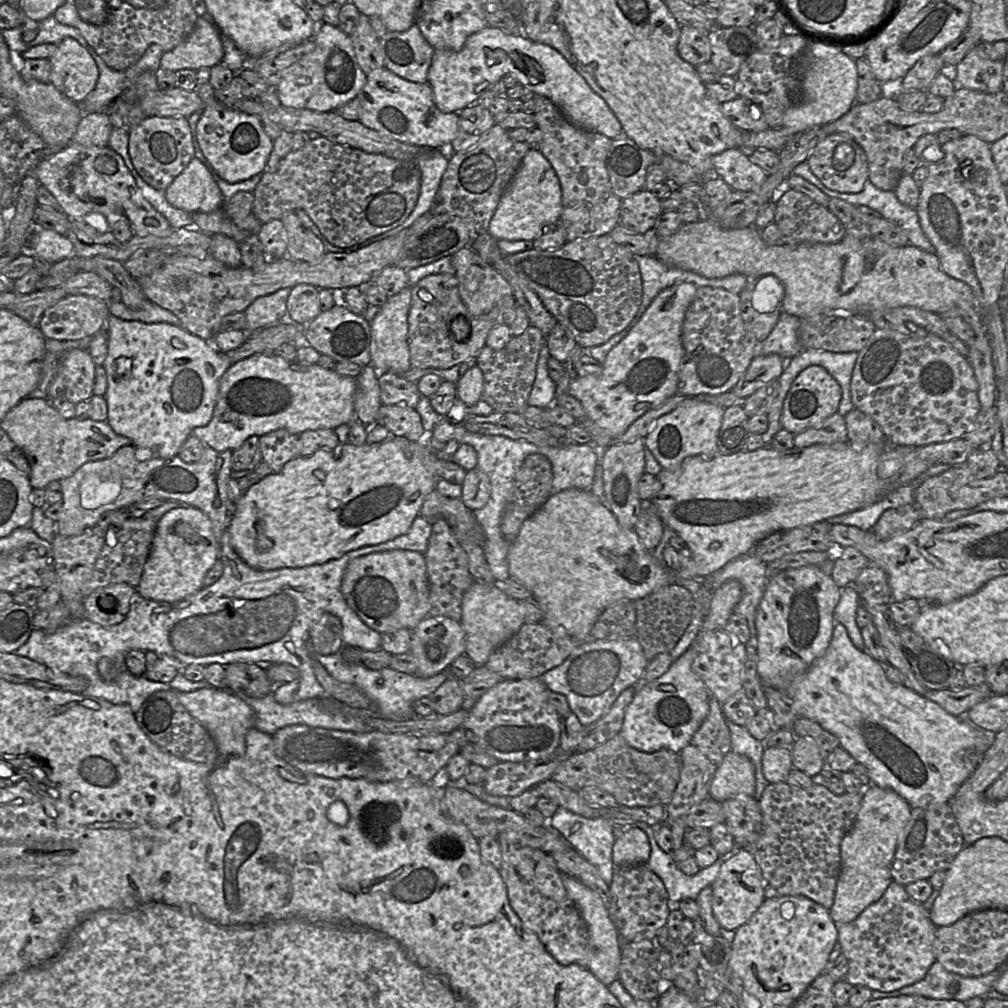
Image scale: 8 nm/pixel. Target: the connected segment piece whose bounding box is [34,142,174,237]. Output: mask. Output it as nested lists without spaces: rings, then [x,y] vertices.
[[[71,143],[52,156],[38,162],[34,169],[40,185],[58,201],[60,209],[77,221],[89,213],[102,214],[108,231],[117,222],[126,222],[133,235],[166,237],[174,230],[168,220],[142,195],[122,157],[110,147],[82,146]]]

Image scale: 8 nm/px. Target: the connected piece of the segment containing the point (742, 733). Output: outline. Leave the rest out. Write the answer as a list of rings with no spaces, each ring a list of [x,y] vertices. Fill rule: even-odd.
[[[726,720],[726,725],[731,735],[731,751],[746,756],[754,765],[756,783],[753,797],[758,801],[769,784],[762,771],[762,756],[766,748],[762,742],[753,738],[744,726],[739,726],[729,720]]]

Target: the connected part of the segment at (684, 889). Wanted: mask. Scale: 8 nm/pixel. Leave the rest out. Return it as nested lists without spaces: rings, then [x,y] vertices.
[[[640,821],[634,822],[633,826],[647,835],[651,852],[646,865],[662,880],[673,906],[685,899],[695,900],[702,889],[712,886],[722,863],[728,857],[720,856],[712,865],[700,868],[695,875],[686,875],[679,870],[671,855],[659,847],[655,830],[650,825]]]

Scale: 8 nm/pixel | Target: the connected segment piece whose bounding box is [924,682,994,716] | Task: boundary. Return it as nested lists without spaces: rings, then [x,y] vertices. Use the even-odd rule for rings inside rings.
[[[983,682],[977,686],[965,686],[952,691],[948,688],[941,690],[927,690],[924,697],[936,702],[954,716],[966,714],[975,704],[985,700],[992,694],[989,686]]]

